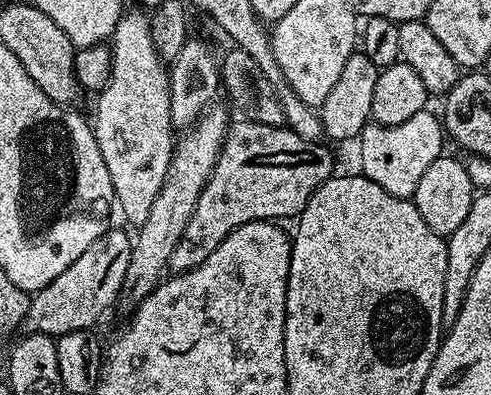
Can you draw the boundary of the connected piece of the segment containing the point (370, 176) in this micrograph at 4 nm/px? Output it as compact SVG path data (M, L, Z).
M431 109L413 113L413 117L409 117L409 121L401 121L401 125L381 125L374 121L368 122L357 140L359 163L363 166L360 167L361 173L369 181L381 185L381 189L385 193L389 193L393 197L411 199L417 189L417 181L421 177L421 173L425 173L425 169L429 169L429 165L433 165L433 161L437 161L439 156L444 154L443 139L445 143L445 132L440 116L436 112L434 115Z

